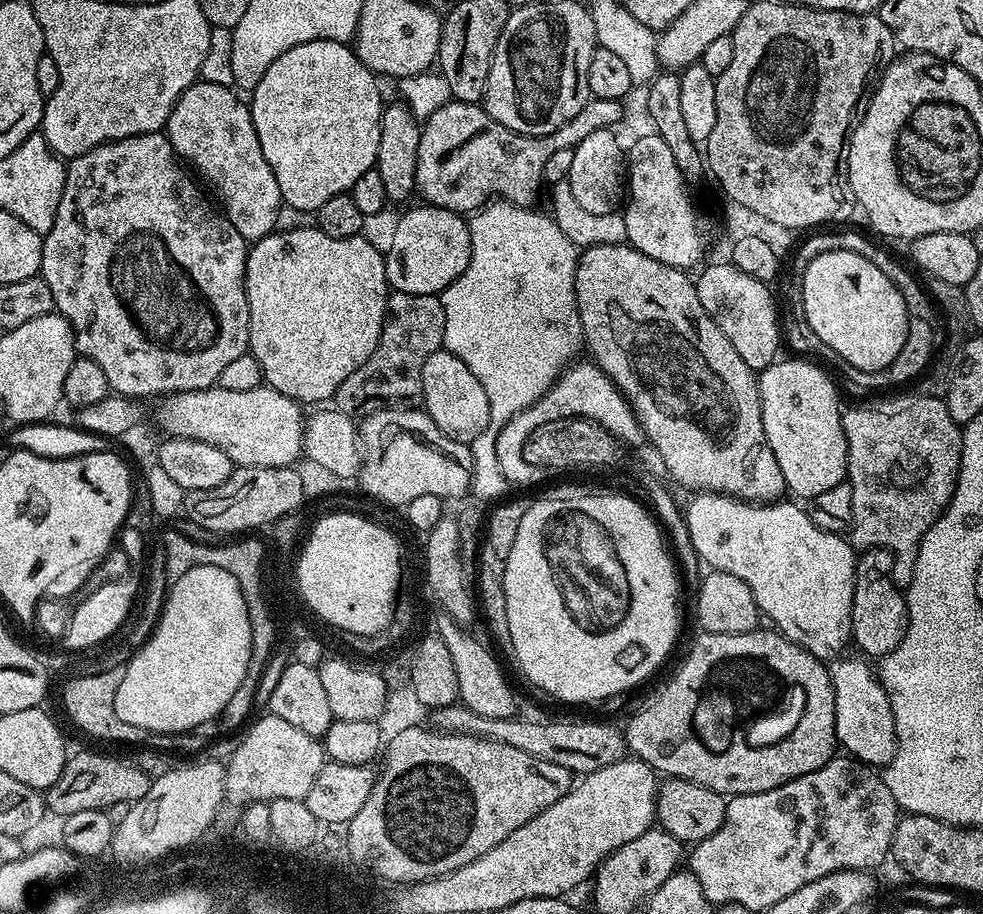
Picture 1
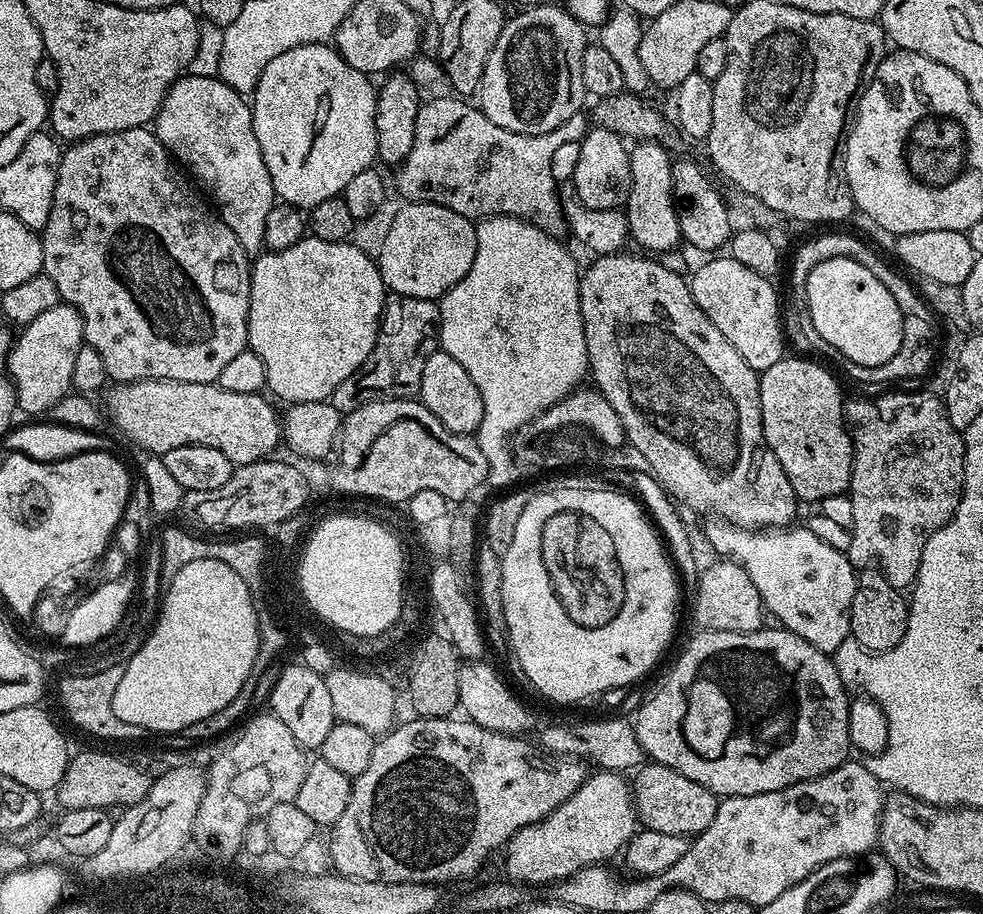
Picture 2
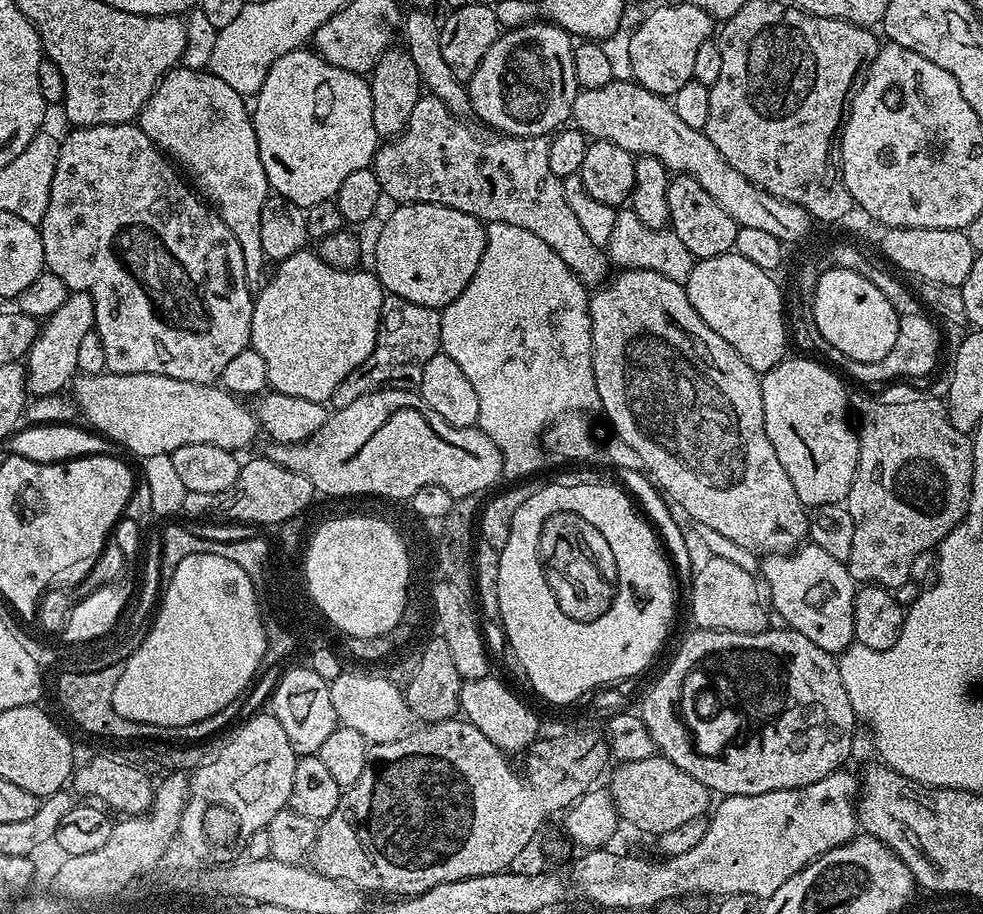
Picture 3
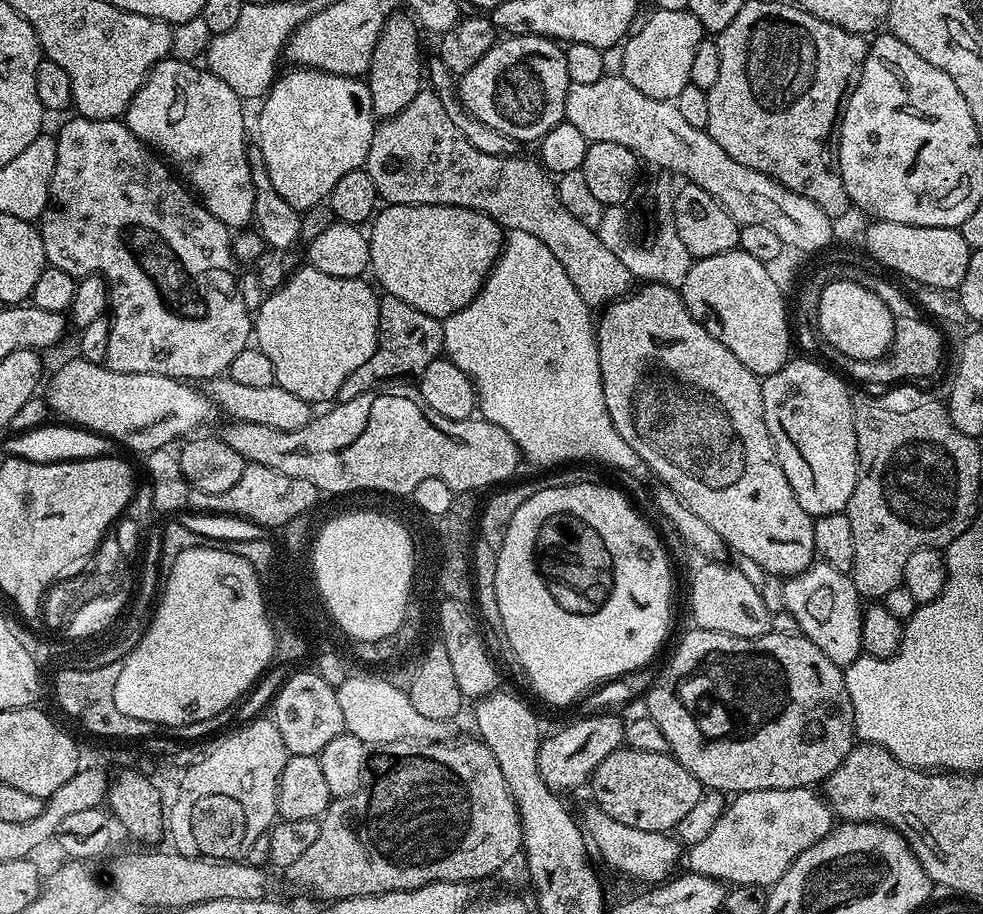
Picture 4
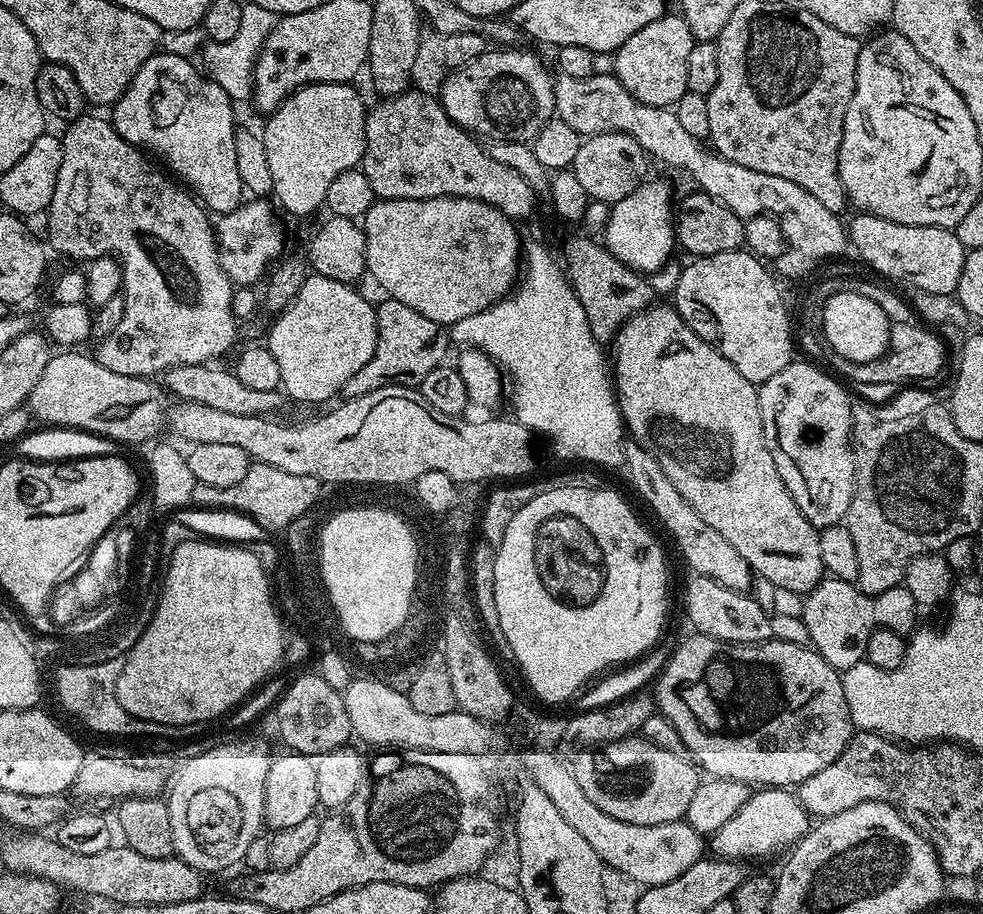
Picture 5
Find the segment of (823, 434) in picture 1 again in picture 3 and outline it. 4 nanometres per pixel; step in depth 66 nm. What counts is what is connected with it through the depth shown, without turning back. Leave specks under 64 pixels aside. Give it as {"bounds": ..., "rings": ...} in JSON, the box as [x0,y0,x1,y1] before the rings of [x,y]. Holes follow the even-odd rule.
{"bounds":[760,358,860,509],"rings":[[[786,358],[760,376],[764,429],[766,438],[770,438],[770,446],[774,446],[774,454],[778,454],[778,462],[782,462],[782,470],[786,470],[786,474],[790,474],[790,482],[794,482],[798,498],[809,509],[814,509],[841,503],[848,495],[858,466],[860,439],[857,429],[851,423],[848,425],[850,392],[844,389],[845,381],[829,365],[815,358],[800,359],[804,360]]]}

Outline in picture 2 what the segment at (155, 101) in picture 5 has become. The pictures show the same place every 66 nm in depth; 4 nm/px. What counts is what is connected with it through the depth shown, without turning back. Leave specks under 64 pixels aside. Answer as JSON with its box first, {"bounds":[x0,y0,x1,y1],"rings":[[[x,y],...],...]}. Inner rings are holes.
{"bounds":[154,74,278,253],"rings":[[[185,74],[165,94],[154,131],[168,155],[204,183],[203,191],[212,195],[215,211],[234,230],[234,238],[242,242],[245,252],[259,253],[264,248],[266,216],[278,197],[274,182],[270,182],[270,170],[262,162],[249,101],[215,76]]]}

